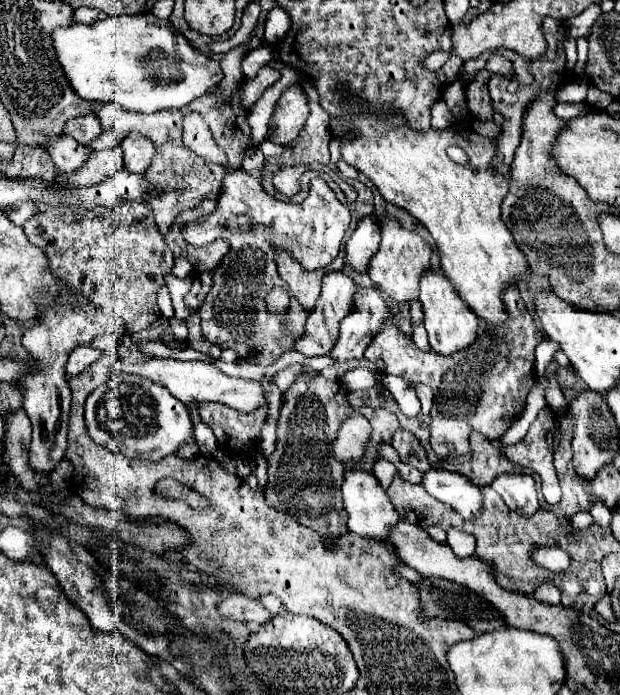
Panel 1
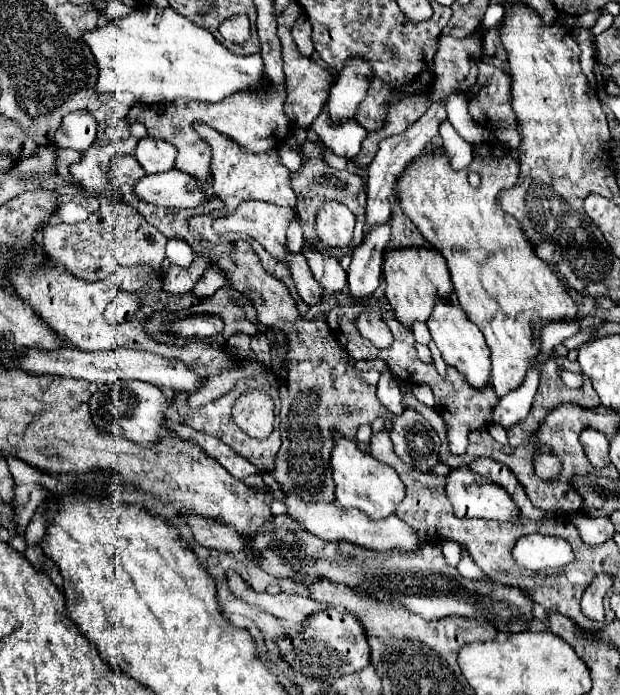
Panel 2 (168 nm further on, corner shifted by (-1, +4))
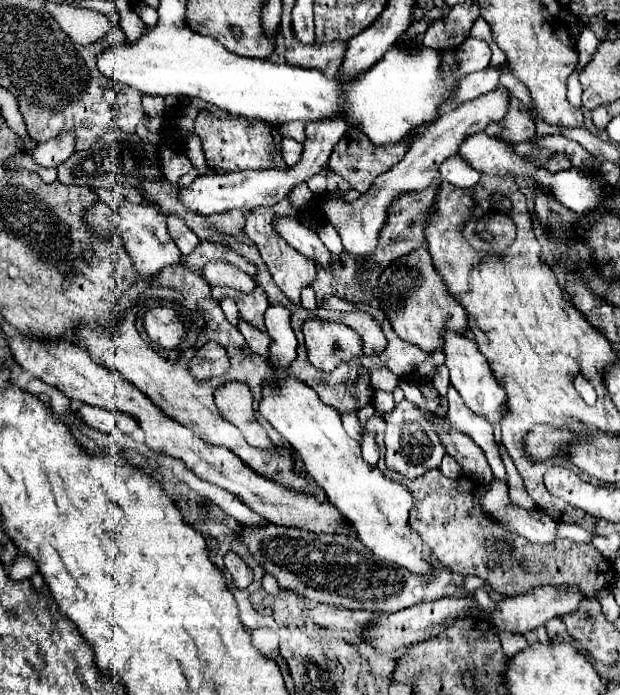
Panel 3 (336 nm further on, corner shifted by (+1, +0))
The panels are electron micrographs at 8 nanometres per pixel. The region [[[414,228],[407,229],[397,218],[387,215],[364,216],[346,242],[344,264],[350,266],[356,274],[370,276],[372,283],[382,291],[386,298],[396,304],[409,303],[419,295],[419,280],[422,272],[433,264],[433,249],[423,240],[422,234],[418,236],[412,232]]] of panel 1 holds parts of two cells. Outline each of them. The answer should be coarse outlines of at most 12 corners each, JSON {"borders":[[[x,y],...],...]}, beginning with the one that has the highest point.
{"borders":[[[373,214],[378,251],[367,275],[386,298],[408,304],[433,249],[397,218]],[[364,216],[346,242],[344,264],[367,273],[380,227]]]}

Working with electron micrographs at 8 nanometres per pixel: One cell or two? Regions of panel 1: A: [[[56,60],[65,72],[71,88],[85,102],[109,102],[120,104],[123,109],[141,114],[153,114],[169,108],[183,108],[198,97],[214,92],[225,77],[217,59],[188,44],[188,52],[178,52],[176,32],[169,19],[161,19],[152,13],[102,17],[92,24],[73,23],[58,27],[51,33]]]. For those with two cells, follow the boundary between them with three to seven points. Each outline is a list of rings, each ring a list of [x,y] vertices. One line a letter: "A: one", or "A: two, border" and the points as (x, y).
A: one

